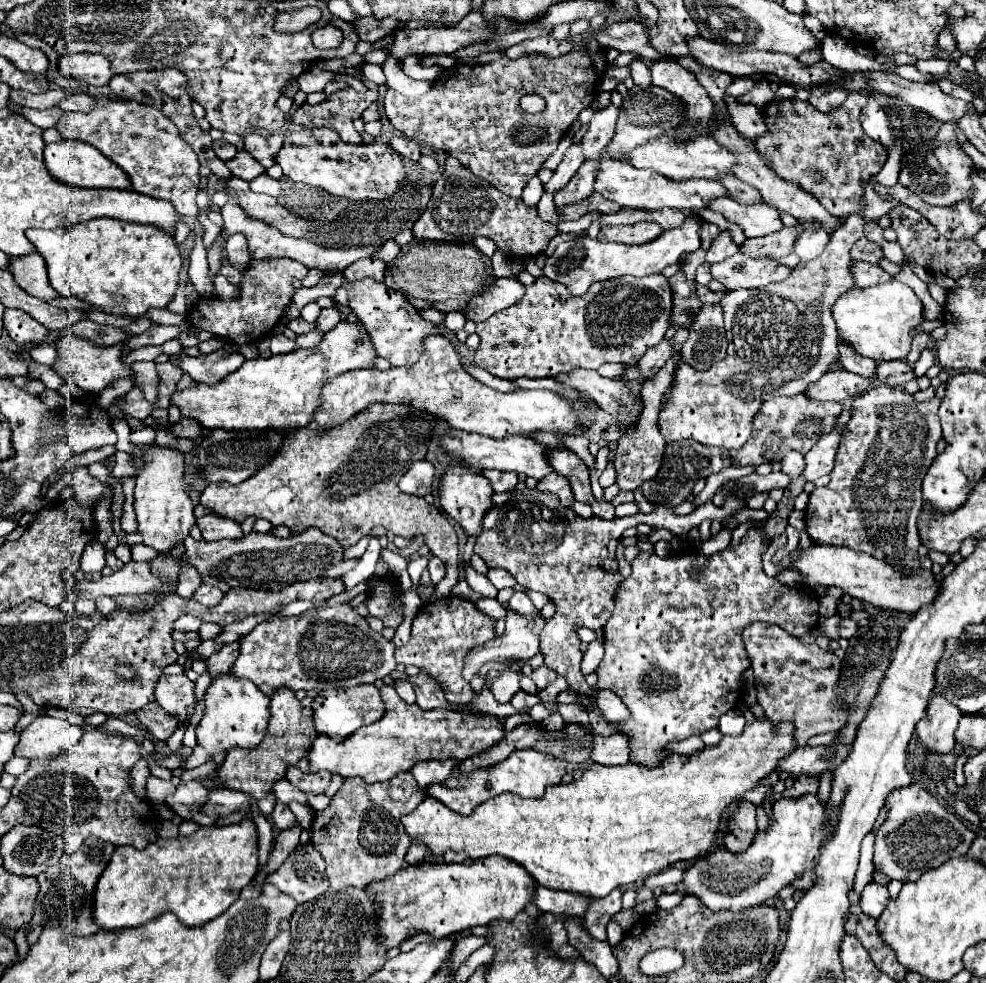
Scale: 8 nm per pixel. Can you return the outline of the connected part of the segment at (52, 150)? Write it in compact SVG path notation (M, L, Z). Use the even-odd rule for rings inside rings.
M72 140L46 144L44 162L50 176L64 184L82 188L120 188L120 190L132 188L130 178L122 172L122 168L118 168L112 160L106 160L106 156L102 156L102 152L98 152L96 148L90 148L90 144Z

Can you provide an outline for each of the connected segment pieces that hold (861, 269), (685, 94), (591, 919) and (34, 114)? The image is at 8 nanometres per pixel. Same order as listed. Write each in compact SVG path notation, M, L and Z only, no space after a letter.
M854 262L850 266L850 276L854 280L854 288L868 288L890 280L890 276L880 266L868 262Z
M676 58L656 60L650 66L650 72L652 72L654 86L660 86L686 102L688 118L690 120L698 118L700 132L704 134L706 120L714 110L714 102L712 102L710 94L706 92L706 88L702 88L702 84L698 82L694 72L686 72L686 68Z
M616 888L612 894L608 894L606 898L600 898L598 904L594 900L594 904L590 906L590 910L586 912L586 930L596 938L606 942L606 924L610 922L610 918L620 912L620 904L622 904L622 892Z
M22 108L20 110L20 114L26 118L26 120L30 120L32 124L36 124L36 126L40 126L40 128L52 128L54 124L58 124L64 116L66 116L66 112L62 110L62 108L50 108L50 110L32 110L32 108Z

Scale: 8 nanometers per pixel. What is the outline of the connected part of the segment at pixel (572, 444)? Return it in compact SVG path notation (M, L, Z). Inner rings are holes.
M556 434L556 437L563 441L564 445L575 452L581 458L589 469L594 468L595 457L589 451L589 441L583 436L568 436Z

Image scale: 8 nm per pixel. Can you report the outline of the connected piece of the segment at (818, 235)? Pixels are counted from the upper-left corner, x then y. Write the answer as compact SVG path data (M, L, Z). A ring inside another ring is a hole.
M808 228L802 232L802 236L798 236L798 244L794 246L794 252L800 256L802 262L810 262L824 252L828 242L830 242L830 236L826 230Z

